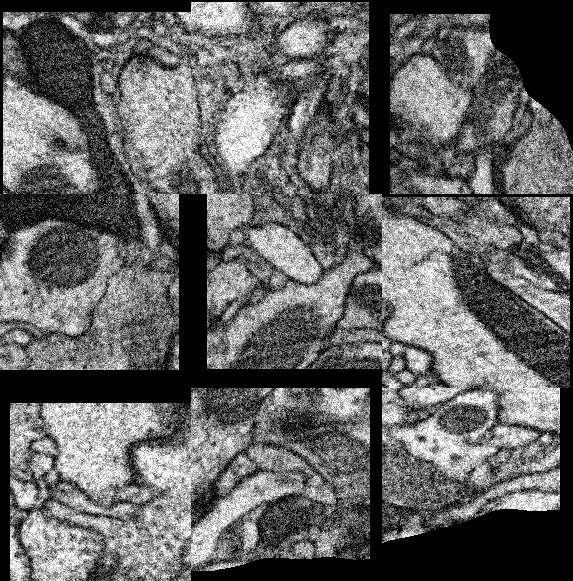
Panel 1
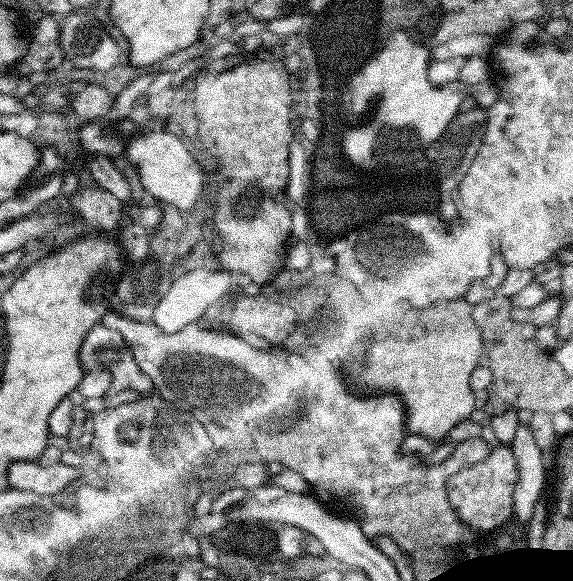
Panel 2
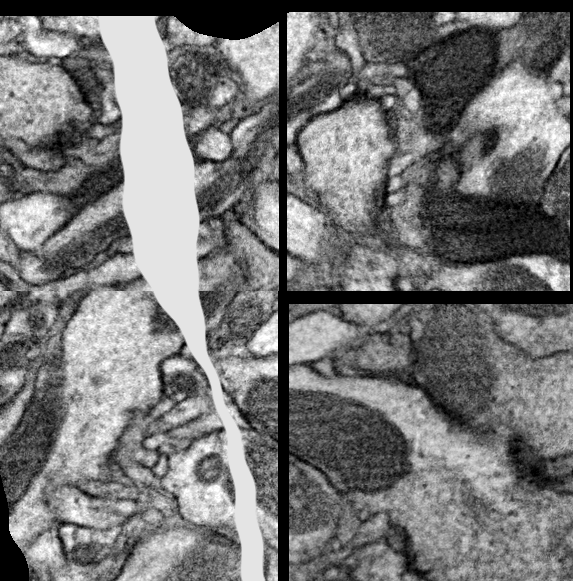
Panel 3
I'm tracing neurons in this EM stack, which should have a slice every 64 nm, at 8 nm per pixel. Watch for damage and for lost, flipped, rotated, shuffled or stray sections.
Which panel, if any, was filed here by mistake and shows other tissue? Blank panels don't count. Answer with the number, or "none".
none

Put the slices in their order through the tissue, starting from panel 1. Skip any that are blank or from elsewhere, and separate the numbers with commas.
1, 2, 3

